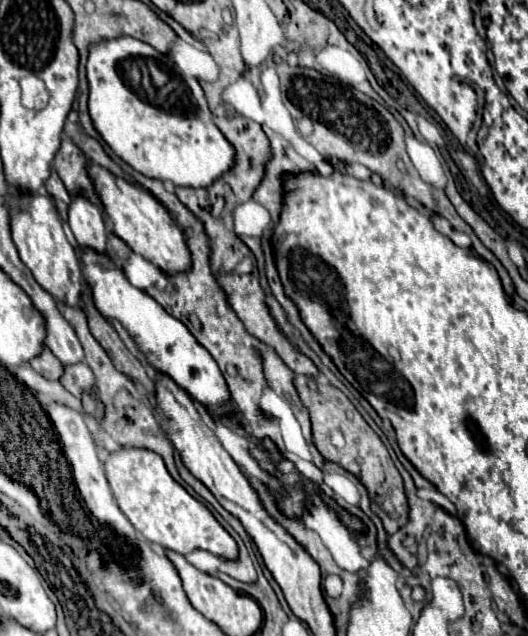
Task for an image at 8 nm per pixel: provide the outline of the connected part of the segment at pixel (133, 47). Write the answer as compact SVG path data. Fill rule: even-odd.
M117 37L117 39L103 39L99 43L89 45L89 59L87 59L87 81L89 81L89 115L93 127L99 131L103 141L111 147L115 155L119 155L125 163L129 163L135 171L161 179L173 181L173 185L183 187L207 187L215 177L223 175L231 169L235 149L223 137L223 133L211 121L211 113L203 95L203 89L197 79L183 75L183 85L175 77L175 65L165 59L157 49L151 45L137 41L133 37ZM135 63L135 87L129 85L127 73Z

